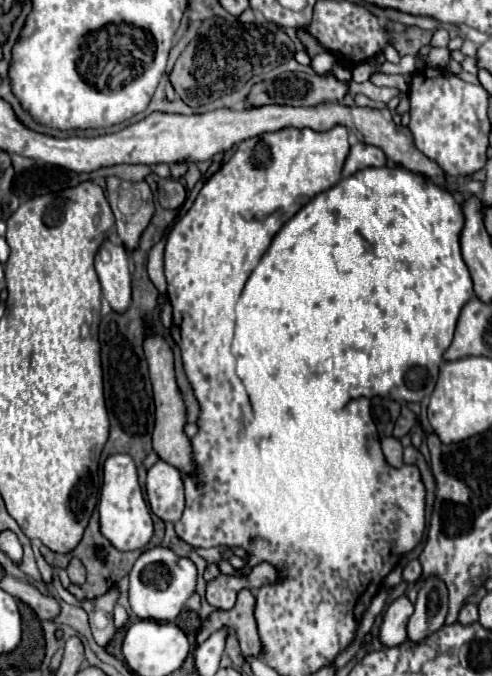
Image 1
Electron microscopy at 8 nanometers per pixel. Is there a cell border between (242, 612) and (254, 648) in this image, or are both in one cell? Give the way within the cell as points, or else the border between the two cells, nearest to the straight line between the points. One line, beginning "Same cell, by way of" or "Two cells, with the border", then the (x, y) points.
Same cell, by way of (250, 630)

